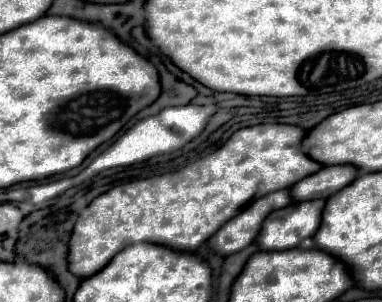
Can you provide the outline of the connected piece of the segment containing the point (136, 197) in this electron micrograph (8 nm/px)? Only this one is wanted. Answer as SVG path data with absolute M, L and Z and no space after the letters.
M294 125L246 127L236 131L224 147L180 171L112 187L78 215L68 239L68 271L82 279L92 277L116 253L134 243L196 251L250 201L286 189L322 167L302 153L302 137L304 131Z

